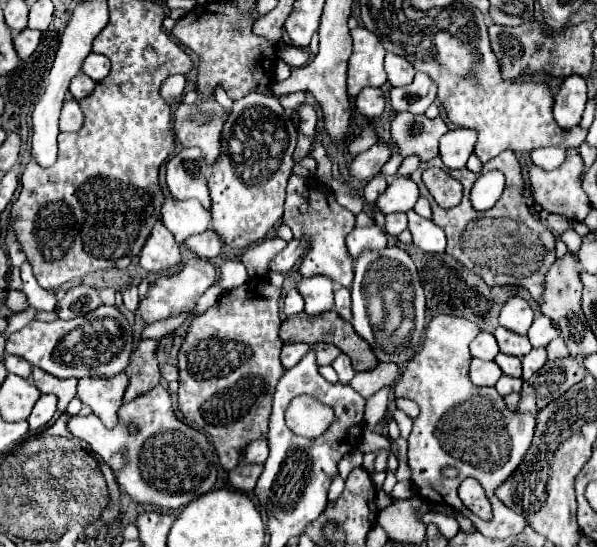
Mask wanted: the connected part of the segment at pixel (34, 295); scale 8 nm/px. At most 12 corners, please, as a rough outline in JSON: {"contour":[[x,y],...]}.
{"contour":[[29,263],[21,267],[21,291],[37,311],[53,311],[55,293],[39,287]]}

